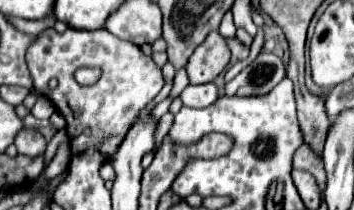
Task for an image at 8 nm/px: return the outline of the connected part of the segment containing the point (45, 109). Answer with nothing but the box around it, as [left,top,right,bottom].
[31,97,54,119]

